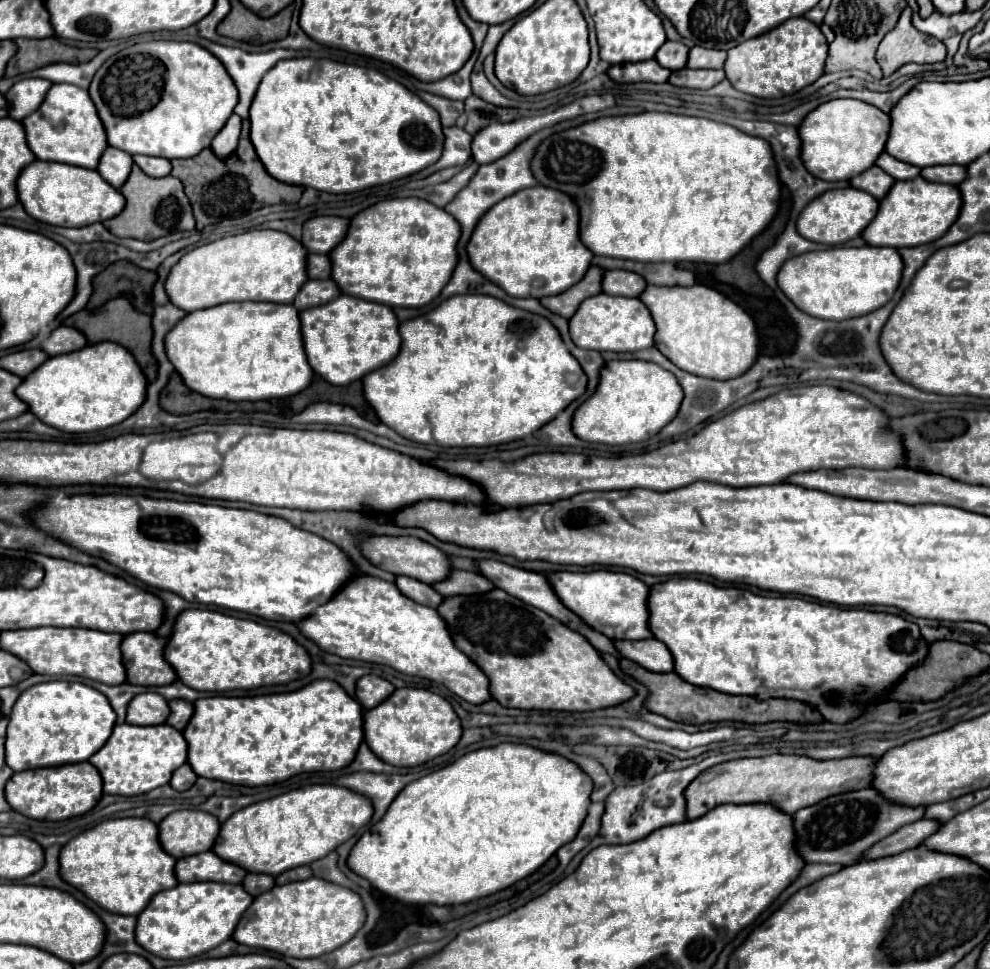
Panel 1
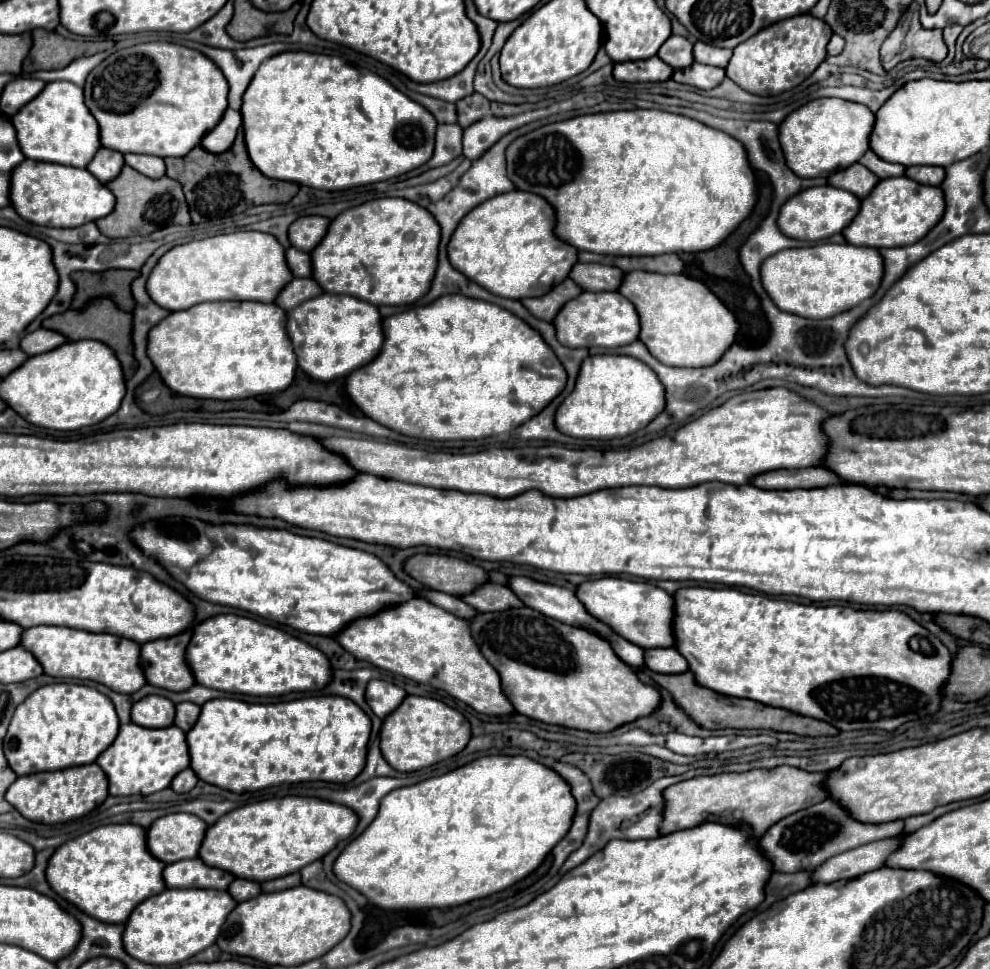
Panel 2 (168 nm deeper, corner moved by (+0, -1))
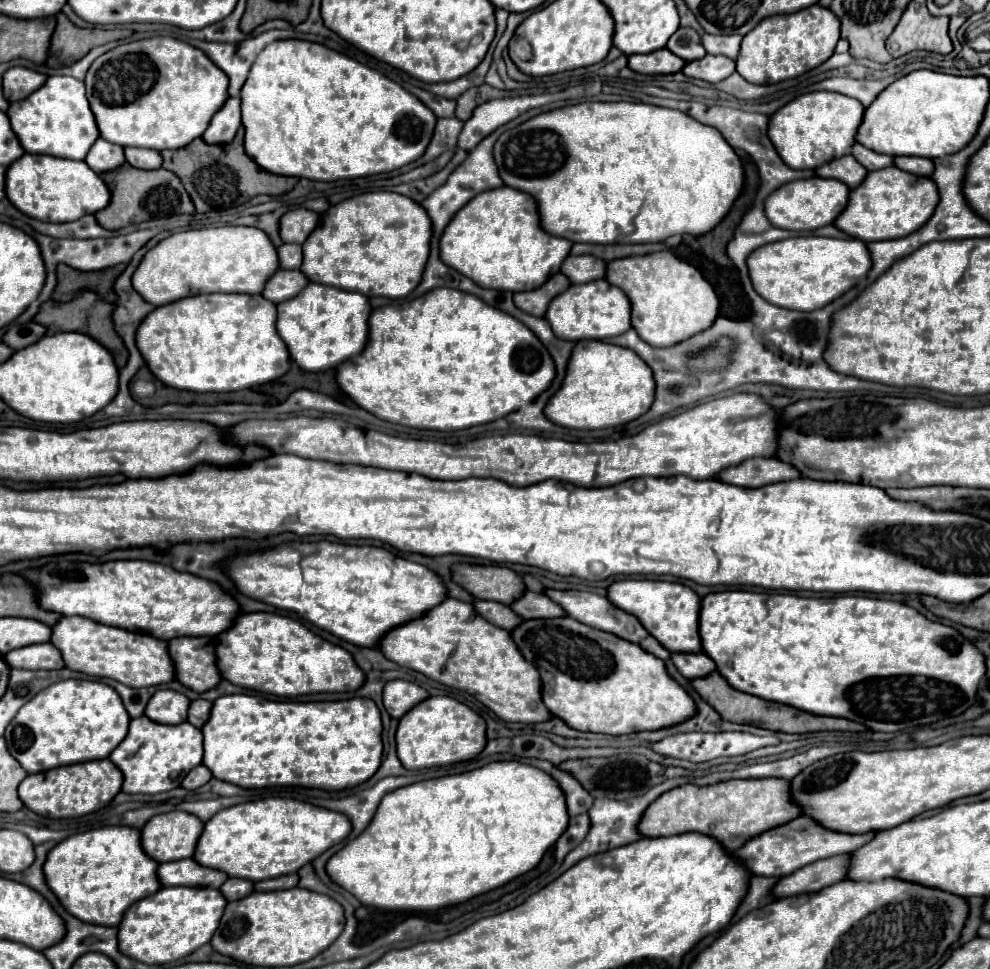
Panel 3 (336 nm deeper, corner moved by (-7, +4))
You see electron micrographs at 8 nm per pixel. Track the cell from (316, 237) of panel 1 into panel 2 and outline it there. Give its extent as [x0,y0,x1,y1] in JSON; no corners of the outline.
[289,217,329,251]

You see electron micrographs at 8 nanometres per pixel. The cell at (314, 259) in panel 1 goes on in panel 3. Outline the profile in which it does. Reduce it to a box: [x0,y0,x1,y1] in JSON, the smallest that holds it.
[278,244,302,266]

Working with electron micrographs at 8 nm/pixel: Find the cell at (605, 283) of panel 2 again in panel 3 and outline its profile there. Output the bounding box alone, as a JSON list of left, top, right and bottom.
[560,256,606,284]

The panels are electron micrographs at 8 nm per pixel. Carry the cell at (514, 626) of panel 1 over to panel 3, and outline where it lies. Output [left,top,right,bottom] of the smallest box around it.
[510,616,696,736]

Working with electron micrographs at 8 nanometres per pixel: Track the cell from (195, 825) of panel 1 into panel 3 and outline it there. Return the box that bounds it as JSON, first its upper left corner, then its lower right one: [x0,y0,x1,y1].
[140,810,204,862]

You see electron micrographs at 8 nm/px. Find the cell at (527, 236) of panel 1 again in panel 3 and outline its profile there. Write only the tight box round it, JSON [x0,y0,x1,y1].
[440,186,572,290]

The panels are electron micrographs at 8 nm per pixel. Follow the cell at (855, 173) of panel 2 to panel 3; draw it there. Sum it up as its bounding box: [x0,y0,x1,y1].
[816,154,868,188]

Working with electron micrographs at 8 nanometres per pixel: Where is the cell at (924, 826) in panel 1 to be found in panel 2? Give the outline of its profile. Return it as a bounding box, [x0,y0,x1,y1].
[811,837,901,883]

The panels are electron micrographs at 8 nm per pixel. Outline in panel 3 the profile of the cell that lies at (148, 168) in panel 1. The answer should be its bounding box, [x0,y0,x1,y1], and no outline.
[126,148,162,170]

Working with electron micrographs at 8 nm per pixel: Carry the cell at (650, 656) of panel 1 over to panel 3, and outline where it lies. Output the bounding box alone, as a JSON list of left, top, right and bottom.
[670,652,716,680]

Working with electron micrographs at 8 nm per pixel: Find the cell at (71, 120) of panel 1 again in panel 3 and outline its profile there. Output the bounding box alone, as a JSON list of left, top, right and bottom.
[8,76,100,160]

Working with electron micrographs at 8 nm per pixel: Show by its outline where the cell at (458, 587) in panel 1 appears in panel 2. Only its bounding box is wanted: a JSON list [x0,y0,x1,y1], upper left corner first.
[463,583,523,613]

